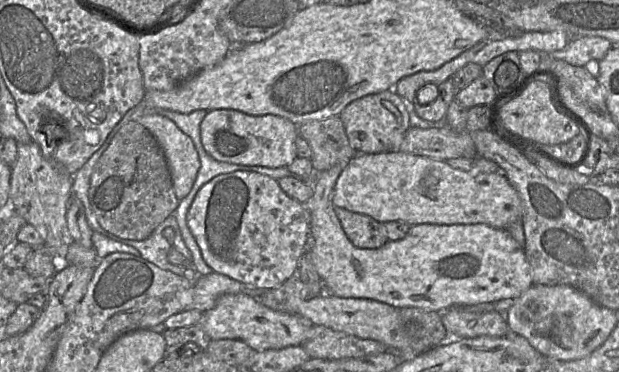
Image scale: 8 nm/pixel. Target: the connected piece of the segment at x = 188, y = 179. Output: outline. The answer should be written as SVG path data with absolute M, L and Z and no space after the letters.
M144 114L137 122L152 133L162 148L175 194L182 200L190 193L201 165L195 144L171 119L160 114Z

